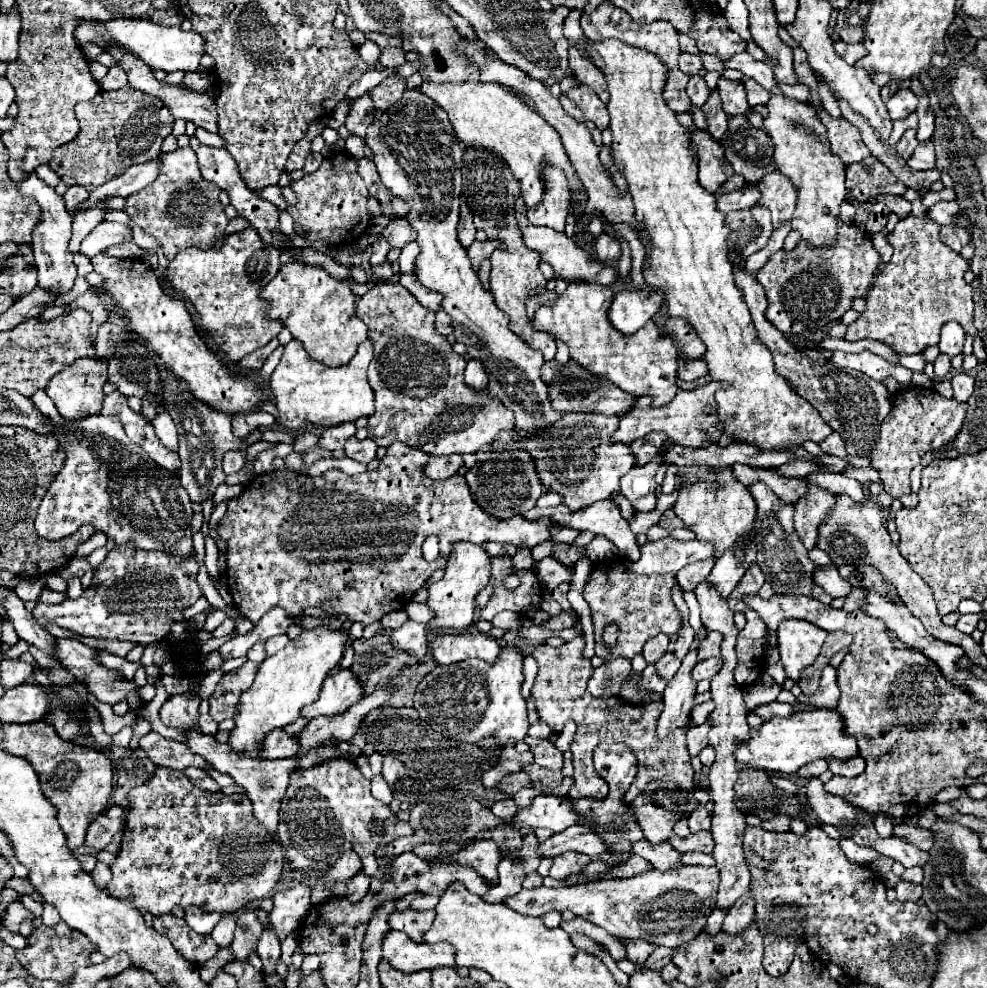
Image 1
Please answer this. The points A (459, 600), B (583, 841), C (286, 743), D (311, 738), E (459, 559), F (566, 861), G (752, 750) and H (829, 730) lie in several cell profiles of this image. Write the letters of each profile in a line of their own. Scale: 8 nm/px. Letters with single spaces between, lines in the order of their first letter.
A E
B
C
D
F
G H

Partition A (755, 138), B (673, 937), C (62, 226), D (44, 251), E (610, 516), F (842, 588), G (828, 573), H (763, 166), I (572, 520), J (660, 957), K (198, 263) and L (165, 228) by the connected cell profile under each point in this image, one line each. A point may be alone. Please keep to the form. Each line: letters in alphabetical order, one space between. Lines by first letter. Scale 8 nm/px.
A H
B
C D
E I
F G
J
K
L

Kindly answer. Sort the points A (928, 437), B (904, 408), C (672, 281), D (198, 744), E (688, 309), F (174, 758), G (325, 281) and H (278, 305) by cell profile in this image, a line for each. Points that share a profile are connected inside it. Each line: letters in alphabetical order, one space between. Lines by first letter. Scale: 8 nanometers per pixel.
A B
C E
D
F
G H

